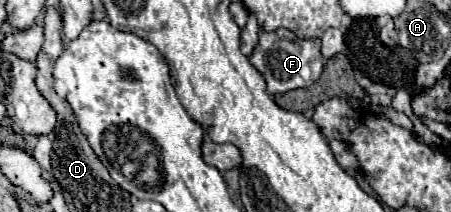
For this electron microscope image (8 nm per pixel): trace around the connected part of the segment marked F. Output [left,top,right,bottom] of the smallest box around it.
[249,28,323,94]

